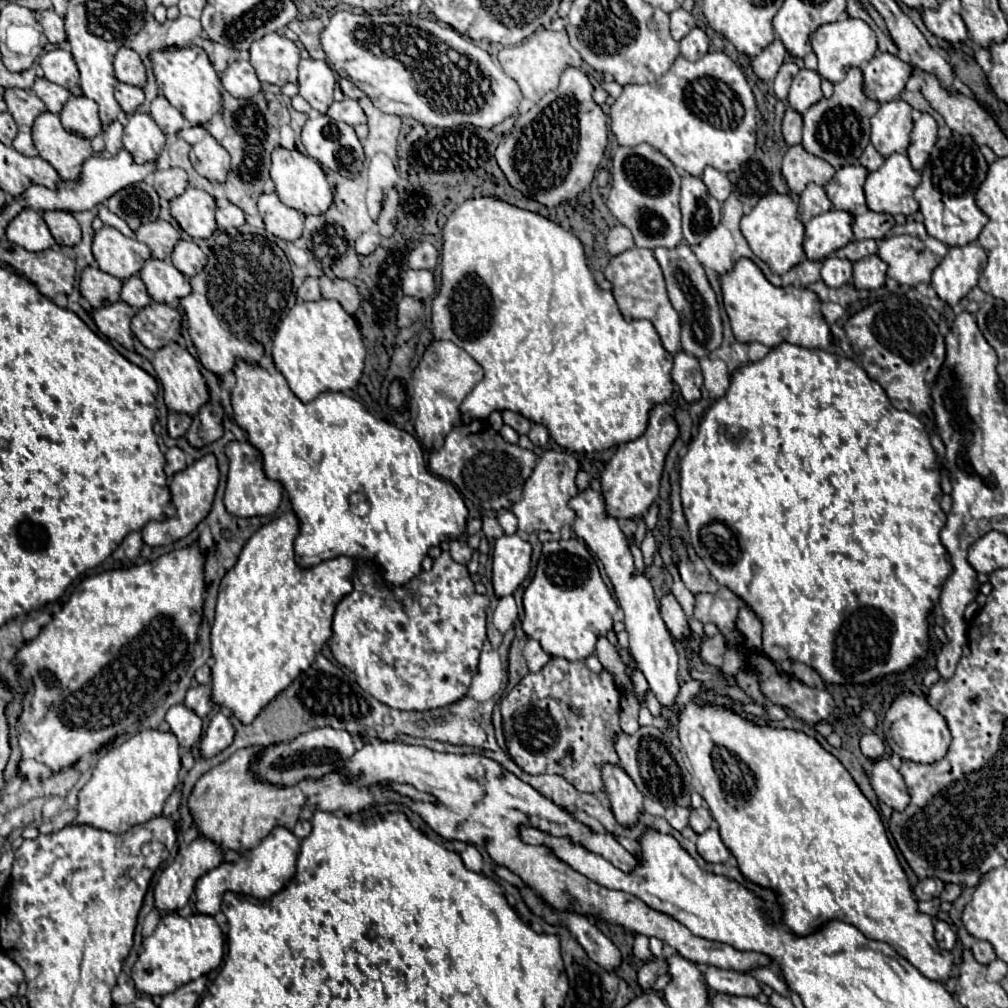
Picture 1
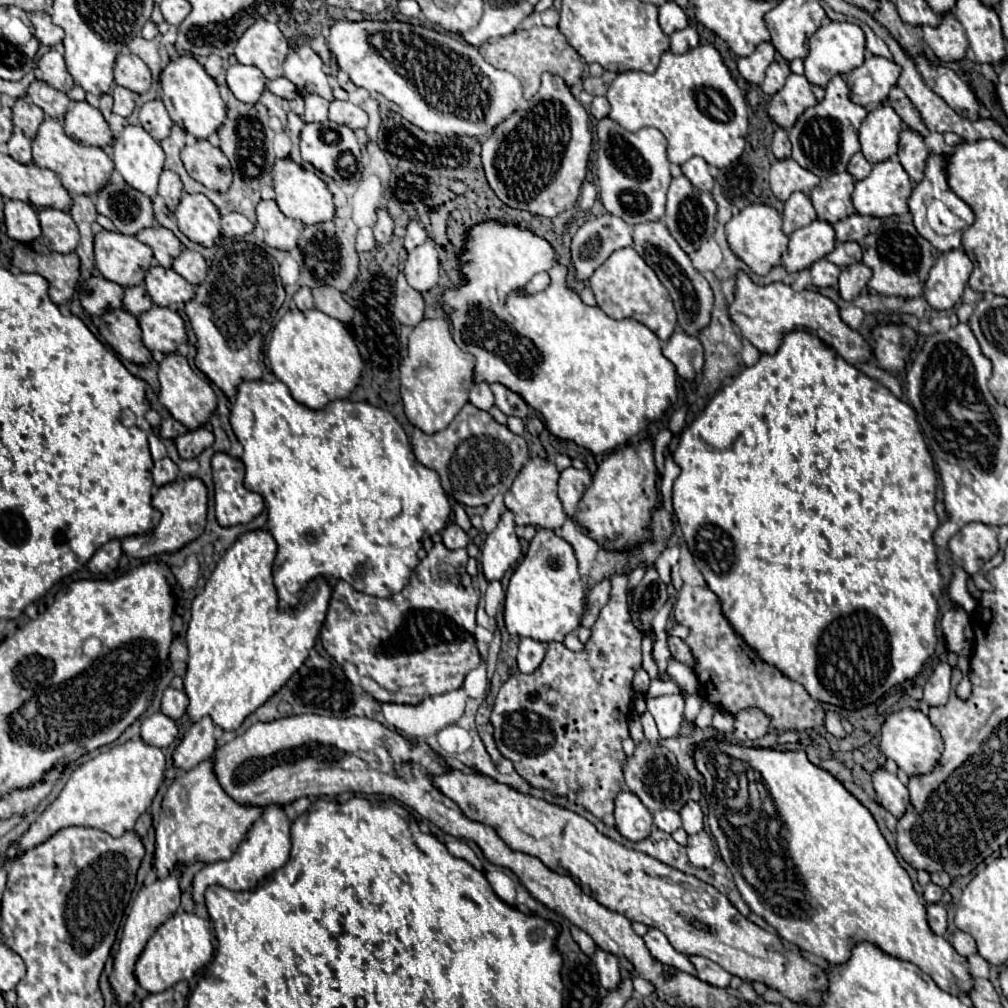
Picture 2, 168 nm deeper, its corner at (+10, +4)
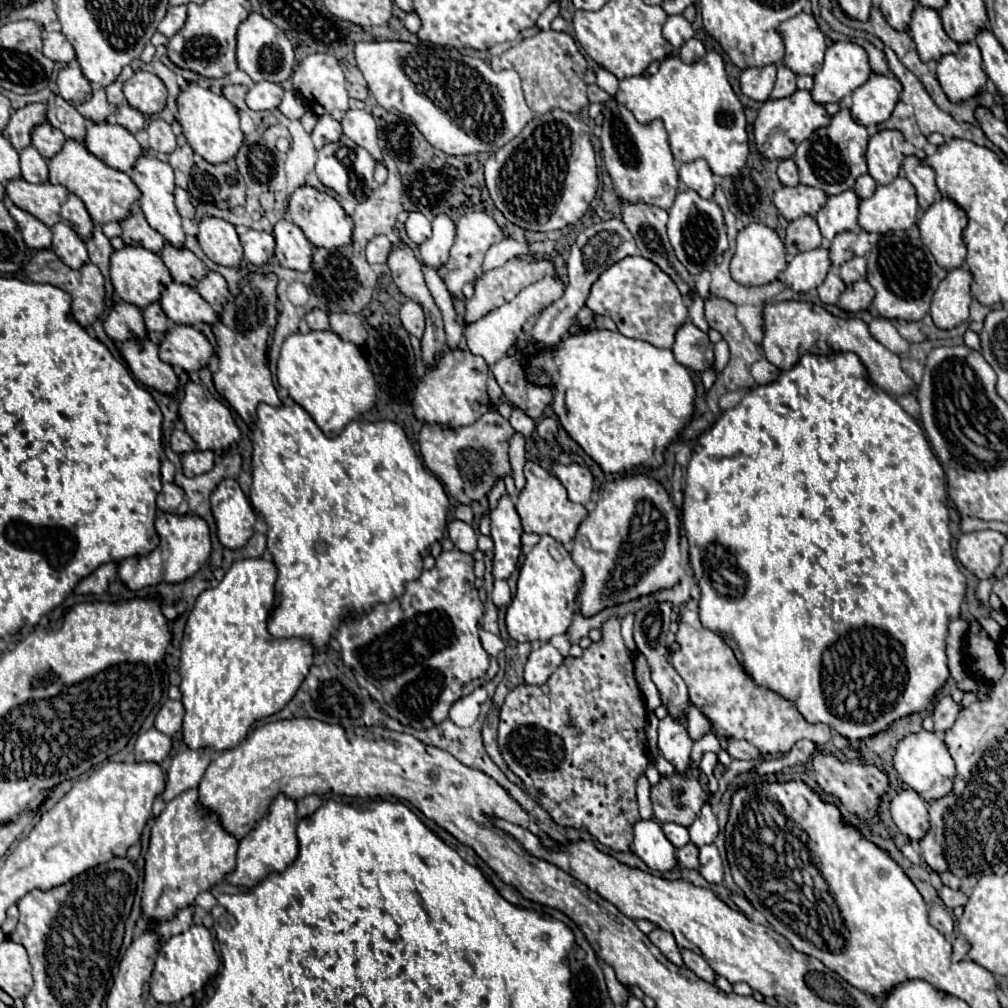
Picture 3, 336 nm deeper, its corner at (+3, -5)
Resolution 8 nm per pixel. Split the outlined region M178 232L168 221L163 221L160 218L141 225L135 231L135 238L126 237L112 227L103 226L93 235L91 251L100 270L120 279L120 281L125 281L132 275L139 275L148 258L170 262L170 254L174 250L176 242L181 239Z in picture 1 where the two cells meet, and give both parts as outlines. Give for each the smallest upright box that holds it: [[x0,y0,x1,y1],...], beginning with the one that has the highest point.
[[135,218,181,262],[91,226,152,281]]

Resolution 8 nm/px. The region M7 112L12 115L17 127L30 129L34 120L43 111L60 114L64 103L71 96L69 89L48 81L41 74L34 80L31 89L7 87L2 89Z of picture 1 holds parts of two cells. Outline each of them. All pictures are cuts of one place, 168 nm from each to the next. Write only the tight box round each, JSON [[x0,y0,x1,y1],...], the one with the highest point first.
[[31,74,71,114],[2,87,47,129]]

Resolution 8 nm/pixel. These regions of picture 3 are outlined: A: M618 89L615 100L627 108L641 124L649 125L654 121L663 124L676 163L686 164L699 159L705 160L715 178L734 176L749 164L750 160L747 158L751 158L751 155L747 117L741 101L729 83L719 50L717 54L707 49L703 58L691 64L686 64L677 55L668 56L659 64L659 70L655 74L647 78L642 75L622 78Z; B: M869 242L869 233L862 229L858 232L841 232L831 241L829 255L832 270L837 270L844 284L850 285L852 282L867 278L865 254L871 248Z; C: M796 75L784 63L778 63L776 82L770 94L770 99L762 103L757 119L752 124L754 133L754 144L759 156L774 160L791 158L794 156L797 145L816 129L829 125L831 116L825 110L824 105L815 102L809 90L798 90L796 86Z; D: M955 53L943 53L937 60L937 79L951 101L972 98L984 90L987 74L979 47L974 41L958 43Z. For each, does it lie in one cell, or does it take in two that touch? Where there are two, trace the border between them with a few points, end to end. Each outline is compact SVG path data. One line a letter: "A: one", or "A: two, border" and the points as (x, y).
A: one
B: two, border (864, 256), (861, 254), (855, 255), (847, 259), (836, 269)
C: two, border (797, 90), (784, 97), (770, 99)
D: one

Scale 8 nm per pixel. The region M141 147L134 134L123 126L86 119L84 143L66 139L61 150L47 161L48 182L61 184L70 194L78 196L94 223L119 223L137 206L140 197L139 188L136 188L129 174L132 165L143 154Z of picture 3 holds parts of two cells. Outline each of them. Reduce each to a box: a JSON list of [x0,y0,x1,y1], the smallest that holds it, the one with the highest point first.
[[84,119,144,174],[47,139,140,225]]

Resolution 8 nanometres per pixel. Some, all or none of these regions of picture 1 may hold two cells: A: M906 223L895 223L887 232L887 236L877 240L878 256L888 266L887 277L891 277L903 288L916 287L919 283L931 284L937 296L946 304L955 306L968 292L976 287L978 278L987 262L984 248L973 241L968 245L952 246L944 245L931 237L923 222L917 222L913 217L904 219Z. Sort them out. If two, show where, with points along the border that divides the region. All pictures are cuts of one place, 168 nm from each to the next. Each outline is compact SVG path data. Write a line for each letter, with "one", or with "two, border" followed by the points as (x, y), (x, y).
A: two, border (948, 248), (941, 261), (931, 272), (931, 283)

